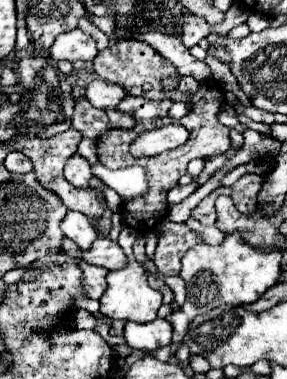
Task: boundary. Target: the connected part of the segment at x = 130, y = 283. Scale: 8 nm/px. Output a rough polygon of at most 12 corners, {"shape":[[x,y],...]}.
{"shape":[[125,226],[118,244],[129,263],[108,273],[100,311],[110,319],[148,323],[162,293],[134,257],[138,232]]}

